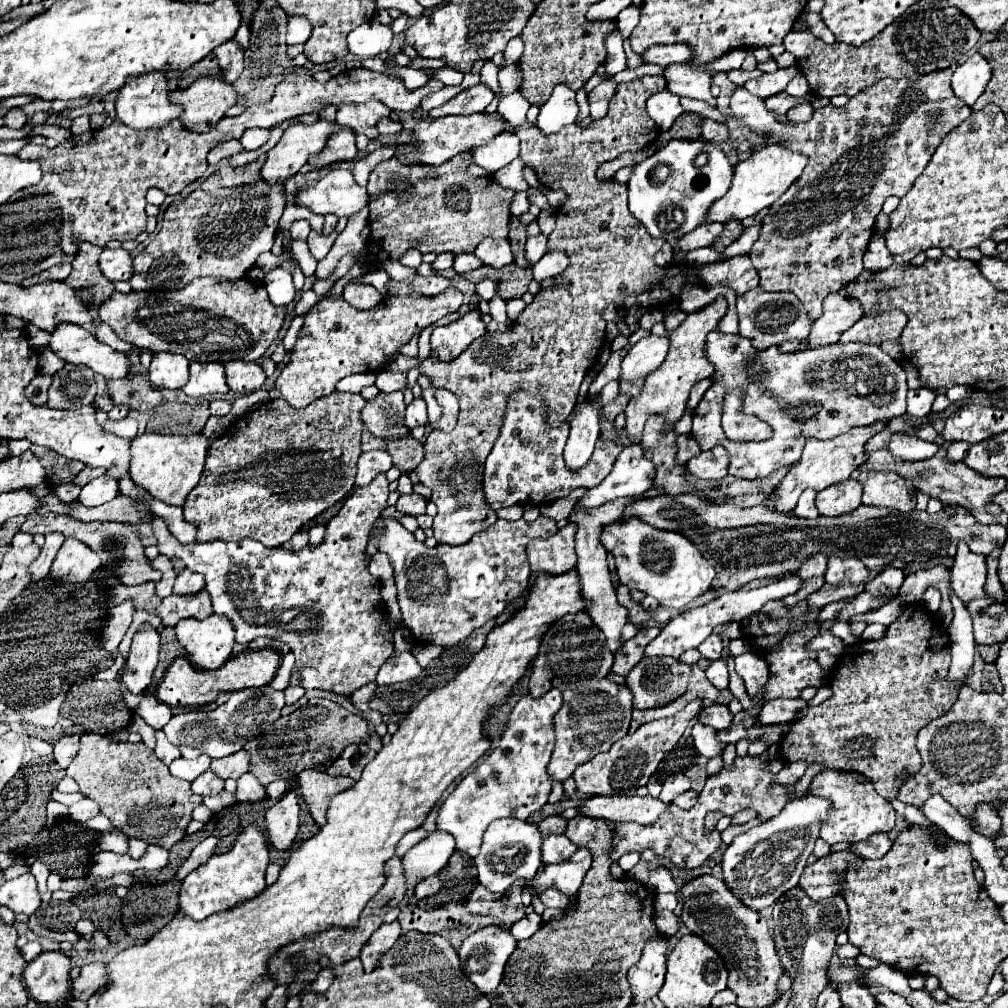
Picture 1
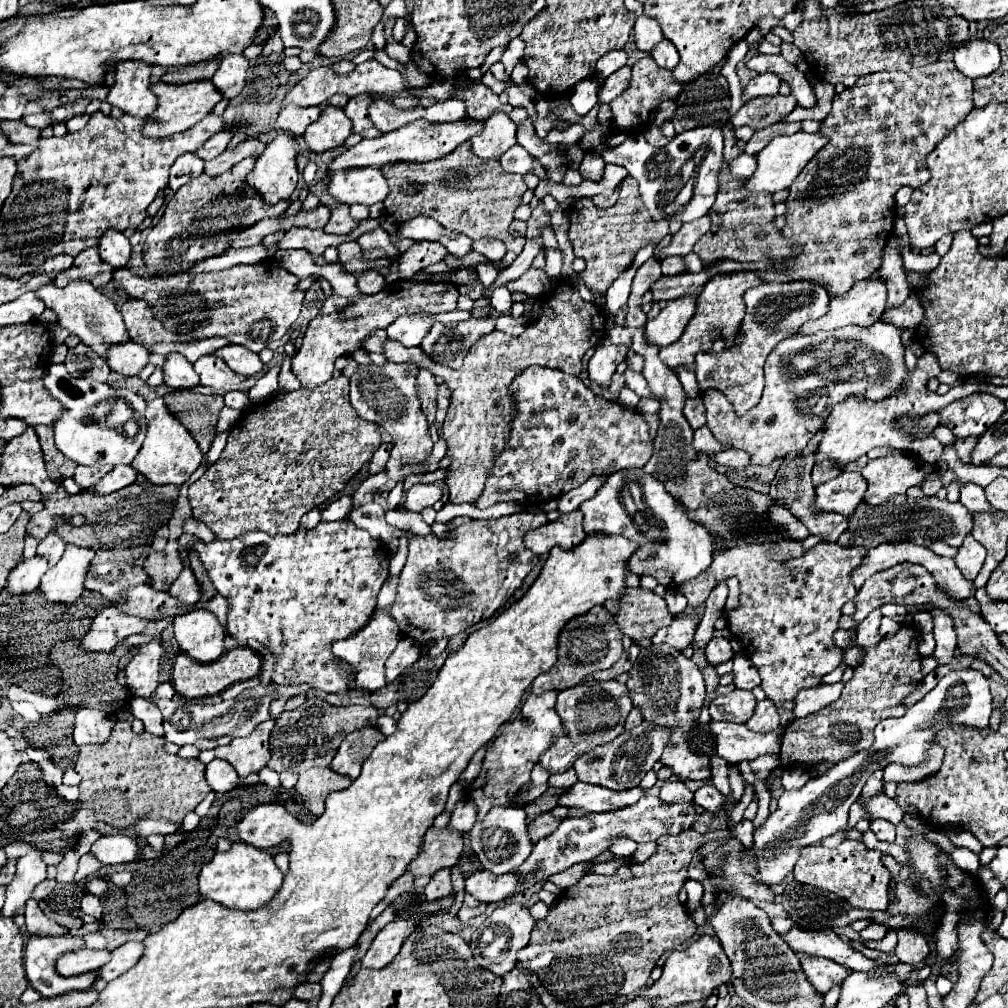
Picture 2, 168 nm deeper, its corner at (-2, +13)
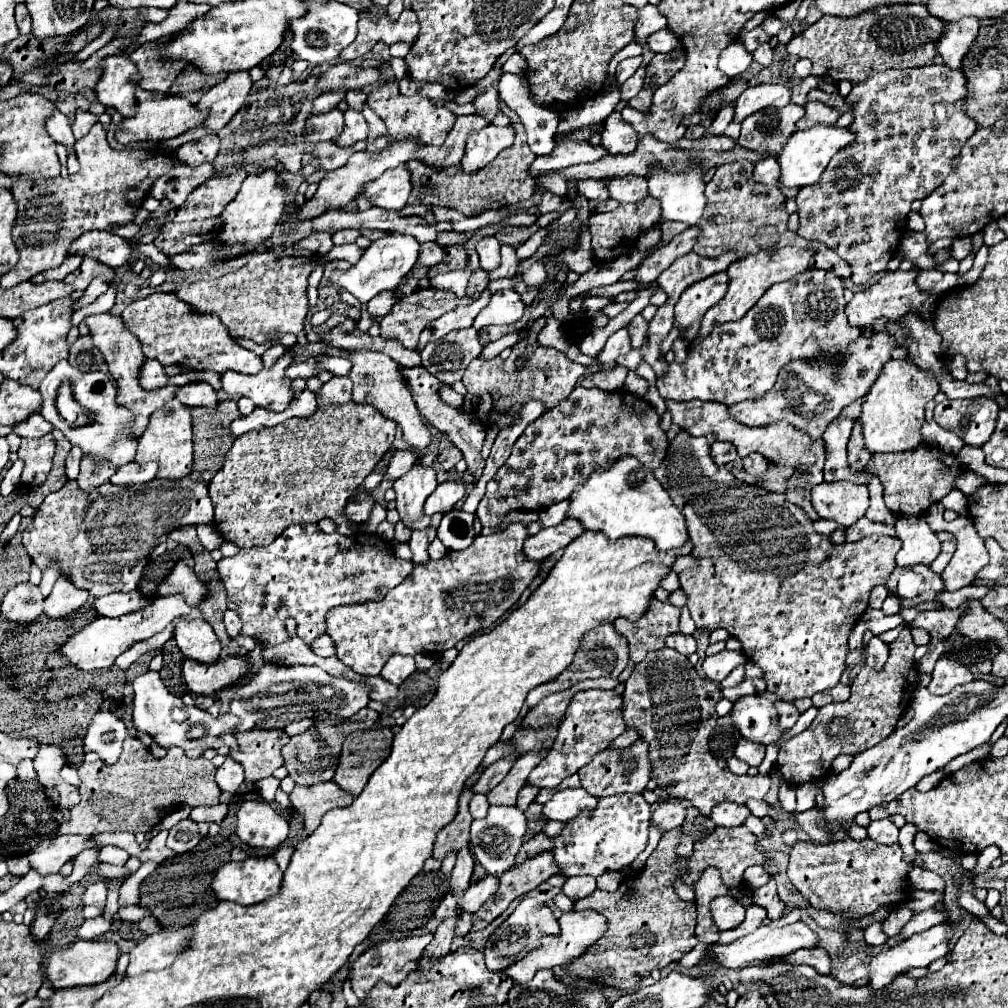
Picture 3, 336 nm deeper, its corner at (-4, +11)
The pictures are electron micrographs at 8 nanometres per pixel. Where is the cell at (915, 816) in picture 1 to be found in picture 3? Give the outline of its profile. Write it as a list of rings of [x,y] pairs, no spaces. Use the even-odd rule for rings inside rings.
[[[989,846],[989,848],[985,848],[985,850],[979,852],[977,854],[976,867],[969,872],[969,879],[974,881],[978,875],[987,872],[991,868],[991,862],[995,858],[999,858],[999,856],[1001,856],[1001,850],[997,846]]]

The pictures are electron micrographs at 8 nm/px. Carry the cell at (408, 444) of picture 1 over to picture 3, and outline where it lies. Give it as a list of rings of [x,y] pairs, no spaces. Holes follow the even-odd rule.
[[[455,446],[445,448],[445,450],[439,452],[439,456],[437,456],[437,462],[439,462],[441,468],[445,468],[445,470],[455,468],[455,464],[457,464],[459,460],[461,460],[461,454],[459,454],[459,450],[457,450]]]

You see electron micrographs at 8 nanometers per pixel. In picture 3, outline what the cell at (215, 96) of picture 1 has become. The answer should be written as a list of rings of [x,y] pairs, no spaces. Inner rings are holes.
[[[137,88],[135,98],[137,98],[137,114],[133,118],[125,118],[115,134],[117,142],[121,142],[121,144],[131,144],[131,142],[141,142],[141,140],[163,142],[163,140],[183,134],[189,128],[203,124],[207,118],[207,110],[199,110],[197,106],[189,104],[187,98],[183,98],[183,96],[163,94],[163,92],[147,92],[143,88]]]

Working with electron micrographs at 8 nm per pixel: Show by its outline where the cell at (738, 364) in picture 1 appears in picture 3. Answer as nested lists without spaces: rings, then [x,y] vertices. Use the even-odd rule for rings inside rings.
[[[875,332],[871,338],[857,338],[851,346],[839,346],[813,360],[791,360],[777,376],[775,386],[759,400],[745,400],[729,406],[733,420],[745,426],[771,426],[787,420],[791,426],[803,430],[811,440],[823,436],[825,428],[839,416],[841,408],[861,398],[875,378],[879,378],[885,362],[891,360],[891,352],[897,348],[895,338],[889,332]],[[845,352],[845,354],[833,354]]]

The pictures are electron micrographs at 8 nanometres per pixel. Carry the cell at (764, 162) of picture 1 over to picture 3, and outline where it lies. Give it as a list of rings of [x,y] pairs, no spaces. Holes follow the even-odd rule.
[[[813,126],[811,130],[805,132],[795,132],[793,136],[789,136],[789,140],[785,142],[781,154],[777,156],[777,162],[781,166],[781,176],[779,176],[779,186],[787,186],[787,188],[803,188],[809,184],[815,184],[821,176],[821,172],[825,170],[827,162],[833,158],[833,154],[851,144],[853,142],[853,134],[847,128],[835,128],[835,126]]]

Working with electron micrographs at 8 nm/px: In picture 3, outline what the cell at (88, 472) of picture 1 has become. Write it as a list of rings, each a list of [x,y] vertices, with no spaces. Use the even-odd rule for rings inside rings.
[[[83,458],[81,460],[81,472],[79,472],[79,478],[77,478],[77,484],[83,492],[93,492],[97,486],[101,486],[103,482],[107,482],[115,472],[114,468],[103,468],[103,470],[97,470],[93,474],[91,470],[91,458]]]

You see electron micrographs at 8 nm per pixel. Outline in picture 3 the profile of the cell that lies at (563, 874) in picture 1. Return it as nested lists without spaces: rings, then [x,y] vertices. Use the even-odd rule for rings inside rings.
[[[485,876],[481,878],[479,882],[471,884],[467,890],[465,890],[465,896],[461,900],[461,908],[465,912],[477,912],[499,888],[499,880],[495,880],[493,876]]]

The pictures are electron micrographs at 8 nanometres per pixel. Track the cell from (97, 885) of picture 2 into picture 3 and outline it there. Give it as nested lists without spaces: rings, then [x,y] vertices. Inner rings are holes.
[[[121,906],[119,908],[119,918],[121,920],[129,920],[129,922],[137,922],[141,920],[143,916],[149,916],[151,912],[145,910],[145,908],[139,908],[139,906]]]

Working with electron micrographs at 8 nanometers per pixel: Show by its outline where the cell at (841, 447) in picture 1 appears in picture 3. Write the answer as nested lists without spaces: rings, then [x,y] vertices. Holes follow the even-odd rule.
[[[889,360],[883,366],[877,382],[863,396],[863,408],[857,418],[863,426],[865,450],[875,452],[905,452],[923,444],[921,426],[925,422],[925,404],[939,392],[933,372],[919,368],[911,360]]]

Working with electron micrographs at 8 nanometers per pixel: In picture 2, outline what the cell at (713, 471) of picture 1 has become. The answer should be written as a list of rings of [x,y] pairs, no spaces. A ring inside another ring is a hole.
[[[729,448],[725,452],[719,452],[715,456],[711,456],[717,464],[723,464],[727,468],[743,468],[743,466],[749,466],[751,460],[749,460],[749,454],[743,452],[743,450],[735,450],[735,448]]]

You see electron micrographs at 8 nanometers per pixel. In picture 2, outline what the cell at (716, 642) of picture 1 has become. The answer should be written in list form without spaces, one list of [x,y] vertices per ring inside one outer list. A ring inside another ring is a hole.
[[[727,638],[711,640],[707,644],[707,648],[705,648],[705,660],[707,660],[709,666],[719,666],[719,664],[723,664],[727,660],[733,660],[733,656],[735,656],[735,652],[733,652]]]

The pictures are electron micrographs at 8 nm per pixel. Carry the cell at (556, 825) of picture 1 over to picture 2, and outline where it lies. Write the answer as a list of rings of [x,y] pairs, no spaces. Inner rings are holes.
[[[541,814],[539,818],[535,818],[529,824],[529,840],[533,840],[537,844],[537,840],[541,840],[541,838],[549,836],[551,832],[555,832],[559,824],[561,824],[559,818],[555,818],[551,814]]]

